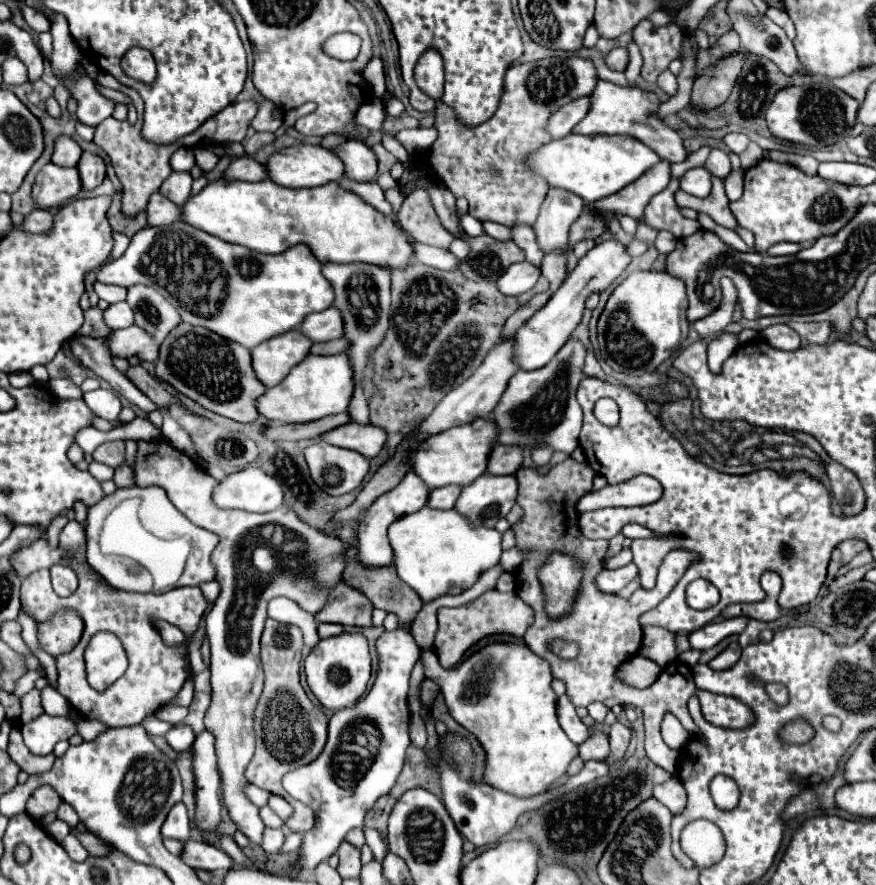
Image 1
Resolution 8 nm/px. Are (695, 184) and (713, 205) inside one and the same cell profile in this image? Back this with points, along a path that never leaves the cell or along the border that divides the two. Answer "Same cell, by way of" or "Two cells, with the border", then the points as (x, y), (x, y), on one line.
Two cells, with the border (679, 189), (693, 197), (707, 198), (713, 186), (711, 175)

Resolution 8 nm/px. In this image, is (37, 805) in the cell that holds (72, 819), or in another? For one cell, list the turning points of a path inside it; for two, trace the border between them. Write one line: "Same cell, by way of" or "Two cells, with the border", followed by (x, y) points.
Two cells, with the border (53, 815), (55, 811), (58, 810), (58, 808), (61, 806), (61, 803), (63, 803)

